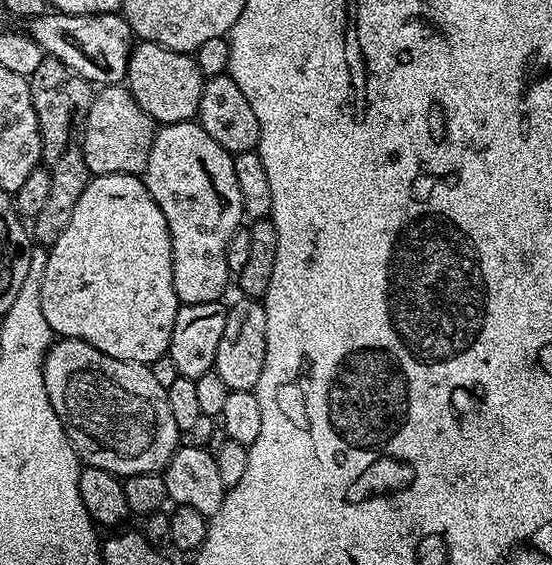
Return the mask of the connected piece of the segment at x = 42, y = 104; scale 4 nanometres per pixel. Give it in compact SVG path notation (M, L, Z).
M45 57L28 80L32 91L32 107L36 107L36 119L40 123L41 164L48 175L52 175L52 192L40 215L32 219L32 237L39 246L49 247L56 243L56 239L60 239L60 235L64 235L64 227L68 227L68 219L72 219L72 211L76 211L76 203L80 195L84 195L84 187L92 176L84 163L82 126L94 102L96 89L89 81L76 75L76 71L64 67L64 63L55 57Z

